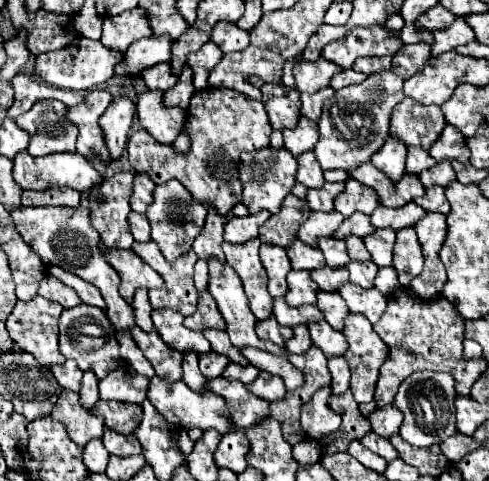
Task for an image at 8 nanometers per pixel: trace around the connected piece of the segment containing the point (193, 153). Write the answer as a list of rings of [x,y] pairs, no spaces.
[[[207,88],[193,94],[187,126],[191,132],[191,150],[187,154],[177,154],[171,146],[159,144],[145,130],[139,130],[129,138],[129,162],[137,174],[147,174],[155,184],[177,178],[197,202],[217,210],[217,214],[229,214],[241,202],[241,180],[237,174],[241,152],[257,152],[269,146],[271,126],[267,112],[261,102],[245,98],[235,90]]]

